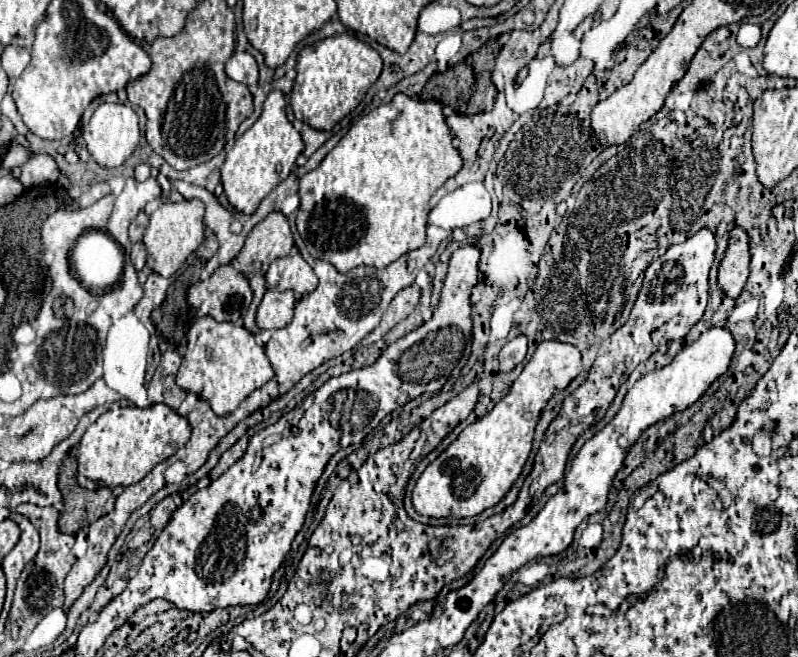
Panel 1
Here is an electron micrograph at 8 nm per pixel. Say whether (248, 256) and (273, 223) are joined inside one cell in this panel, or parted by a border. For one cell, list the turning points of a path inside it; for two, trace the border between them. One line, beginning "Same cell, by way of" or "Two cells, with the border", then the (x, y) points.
Same cell, by way of (254, 243)

